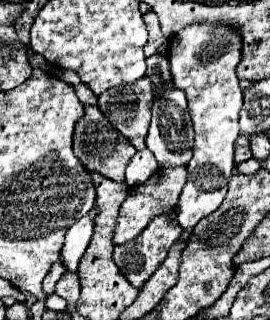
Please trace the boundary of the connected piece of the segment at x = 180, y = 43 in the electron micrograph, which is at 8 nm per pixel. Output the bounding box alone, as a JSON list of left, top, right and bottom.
[169,25,243,231]

